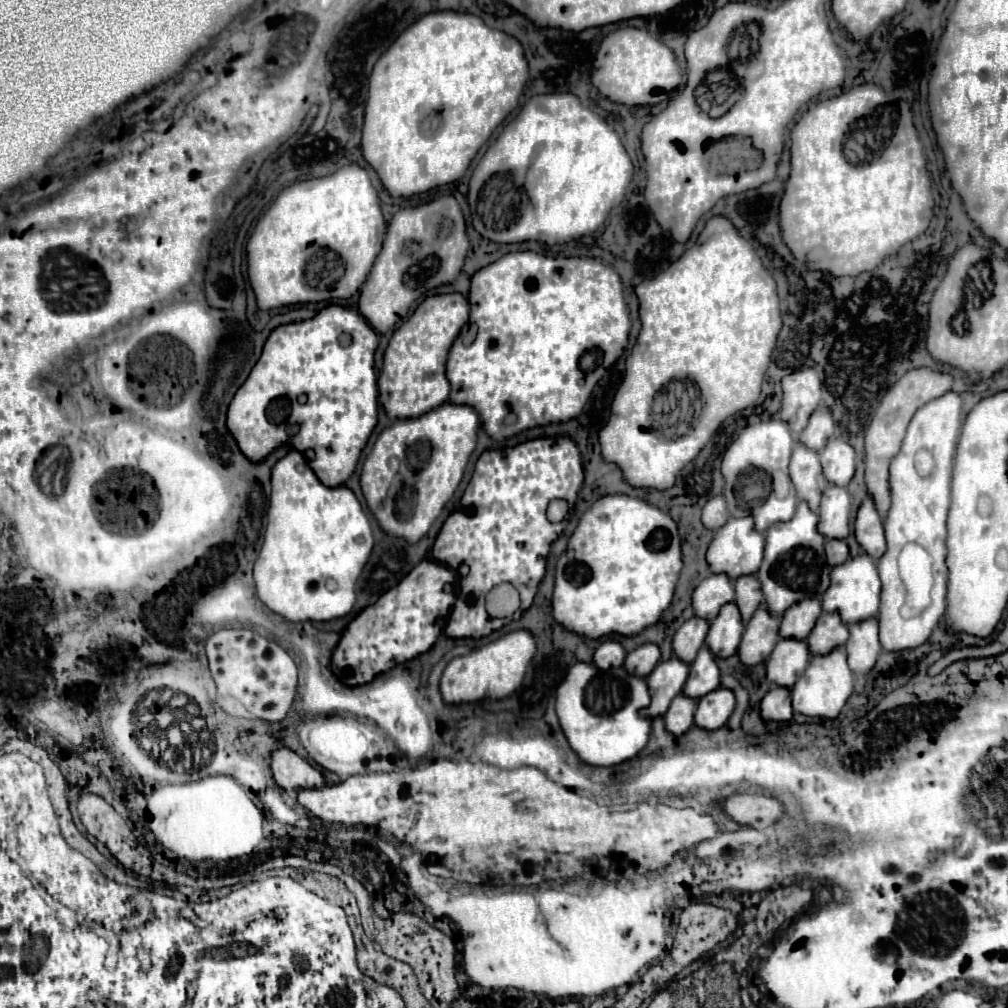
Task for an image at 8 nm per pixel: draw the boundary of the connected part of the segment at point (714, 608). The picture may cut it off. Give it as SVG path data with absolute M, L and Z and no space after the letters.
M726 575L706 577L692 593L692 607L696 617L712 621L720 607L734 601L734 585Z

